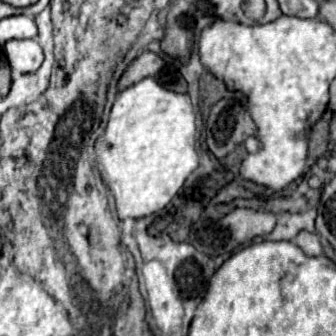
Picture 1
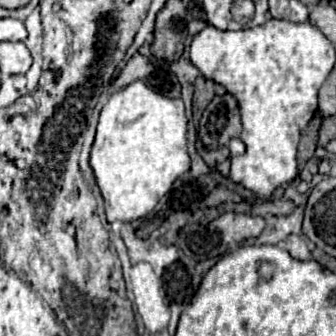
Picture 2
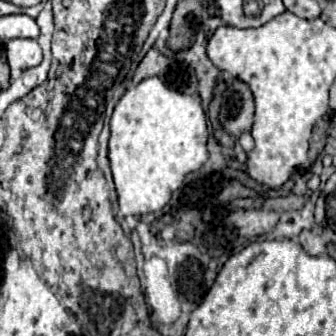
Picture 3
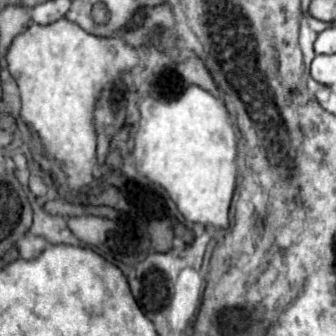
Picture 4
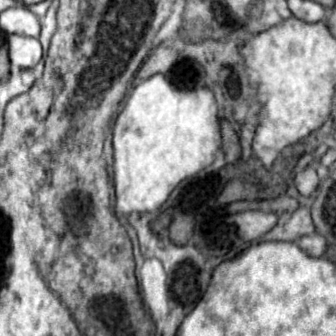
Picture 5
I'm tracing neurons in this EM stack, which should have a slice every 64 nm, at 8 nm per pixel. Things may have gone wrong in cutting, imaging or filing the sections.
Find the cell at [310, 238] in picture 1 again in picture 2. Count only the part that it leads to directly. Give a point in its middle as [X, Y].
[295, 246]

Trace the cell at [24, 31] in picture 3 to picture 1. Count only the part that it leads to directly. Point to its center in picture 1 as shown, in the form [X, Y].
[17, 28]

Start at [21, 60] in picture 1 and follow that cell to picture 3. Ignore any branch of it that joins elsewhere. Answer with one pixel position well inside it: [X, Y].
[21, 54]

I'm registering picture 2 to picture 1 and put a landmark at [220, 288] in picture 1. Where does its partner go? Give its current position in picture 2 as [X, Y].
[207, 292]

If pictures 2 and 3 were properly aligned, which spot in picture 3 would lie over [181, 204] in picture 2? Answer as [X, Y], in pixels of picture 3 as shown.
[193, 200]

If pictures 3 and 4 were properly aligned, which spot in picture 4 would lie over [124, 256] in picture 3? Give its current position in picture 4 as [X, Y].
[221, 268]

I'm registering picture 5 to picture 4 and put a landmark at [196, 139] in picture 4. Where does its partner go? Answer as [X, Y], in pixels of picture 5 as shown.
[152, 129]

